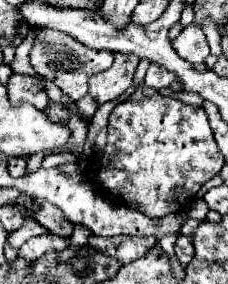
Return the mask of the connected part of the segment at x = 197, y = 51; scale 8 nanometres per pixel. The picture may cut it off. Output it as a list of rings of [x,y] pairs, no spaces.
[[[197,24],[187,26],[175,40],[173,50],[179,52],[179,56],[191,64],[201,64],[209,56],[209,44],[205,40],[203,30]]]

